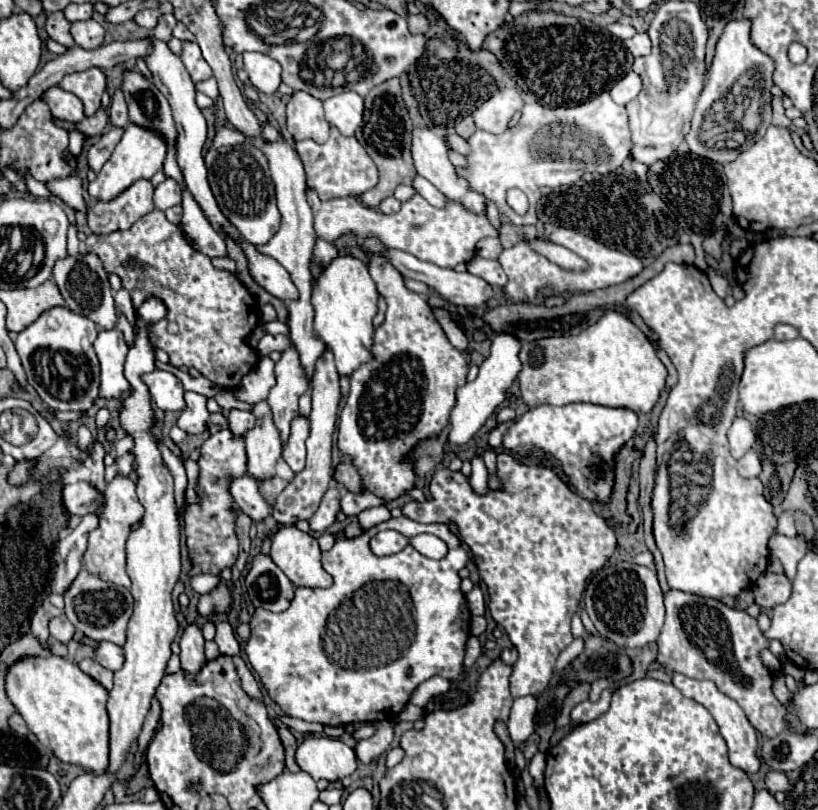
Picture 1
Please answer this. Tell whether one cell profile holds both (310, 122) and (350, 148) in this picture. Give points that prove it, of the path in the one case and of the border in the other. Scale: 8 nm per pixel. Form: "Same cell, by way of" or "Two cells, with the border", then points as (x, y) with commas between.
Two cells, with the border (296, 143), (300, 142), (301, 140), (309, 139), (314, 140), (317, 144), (324, 144), (329, 139), (330, 127)

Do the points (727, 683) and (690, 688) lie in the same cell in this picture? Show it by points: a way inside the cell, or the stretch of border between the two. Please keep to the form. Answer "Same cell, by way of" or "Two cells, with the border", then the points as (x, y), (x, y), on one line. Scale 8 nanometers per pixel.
Two cells, with the border (671, 674), (681, 673), (697, 680), (712, 680), (723, 694), (733, 698), (741, 706), (743, 712), (747, 715), (747, 720), (758, 732)

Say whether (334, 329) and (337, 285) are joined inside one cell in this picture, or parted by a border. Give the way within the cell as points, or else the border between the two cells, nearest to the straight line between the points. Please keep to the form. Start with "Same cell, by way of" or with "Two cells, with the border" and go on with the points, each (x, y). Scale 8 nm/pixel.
Same cell, by way of (336, 307)

